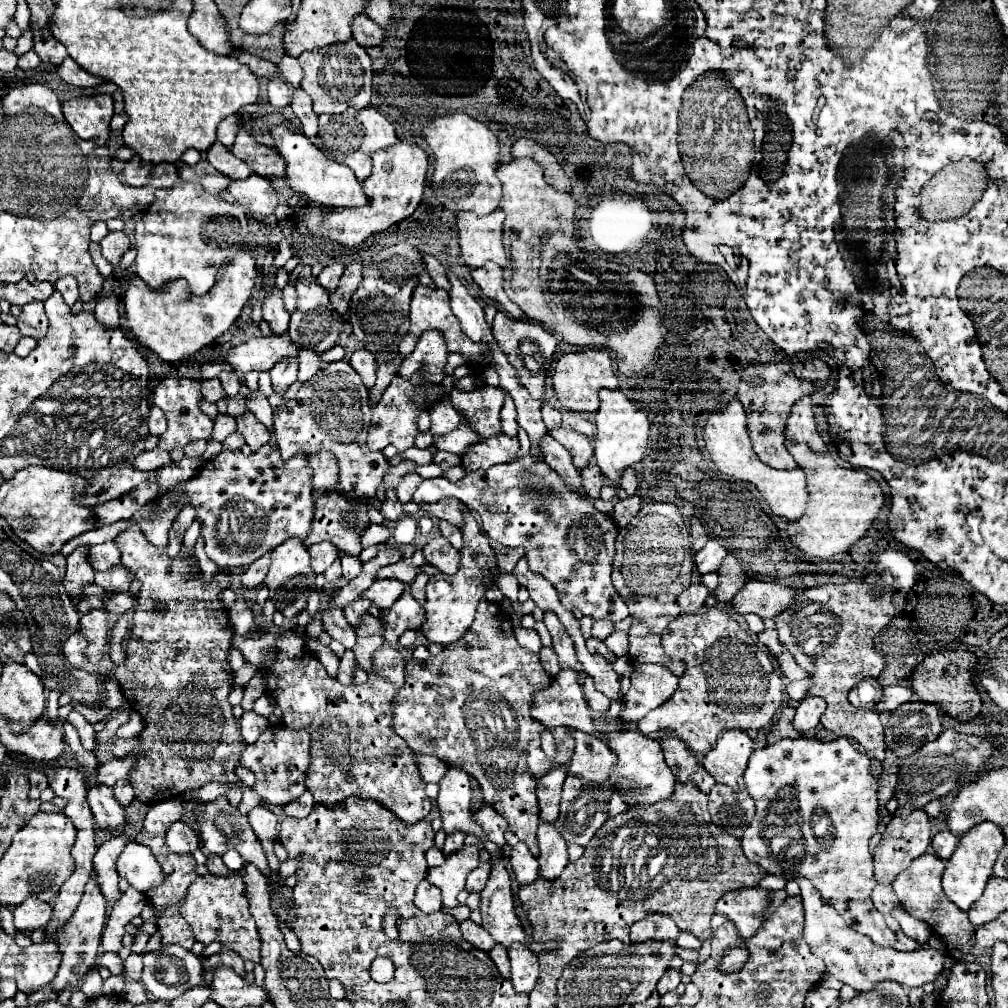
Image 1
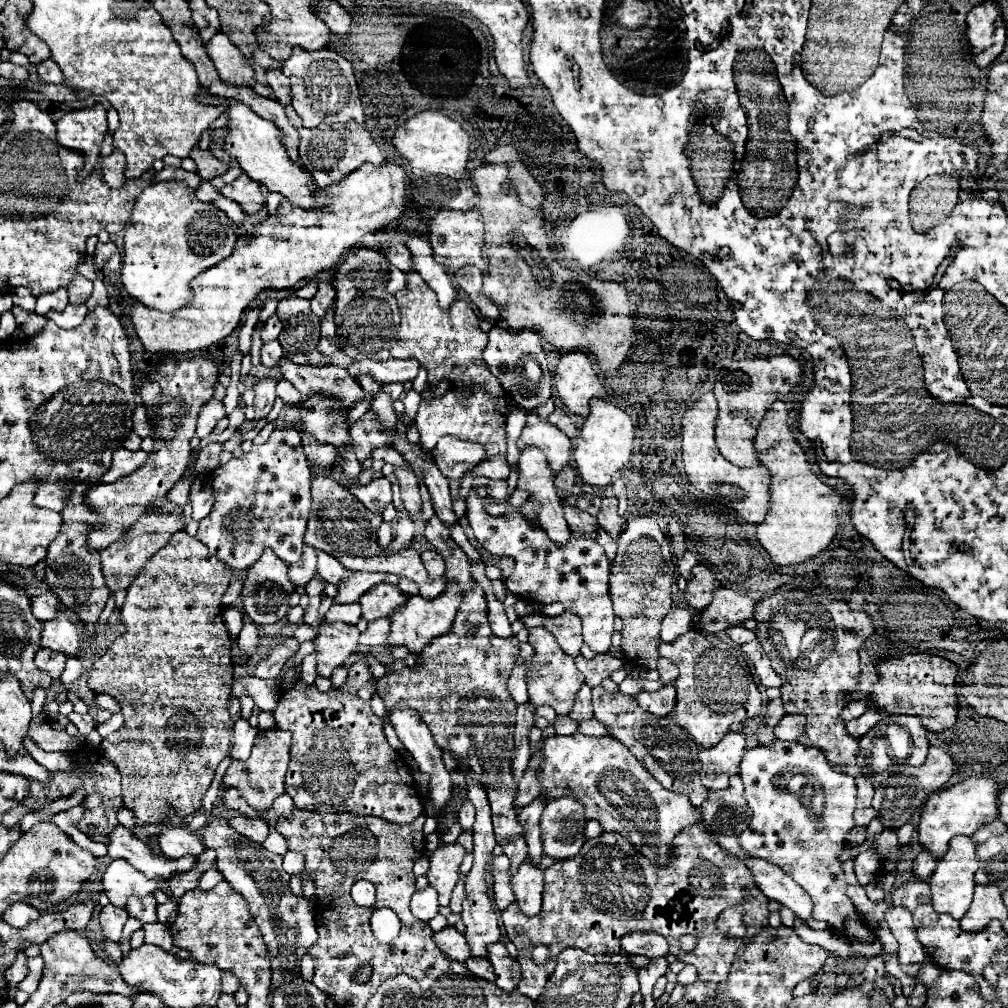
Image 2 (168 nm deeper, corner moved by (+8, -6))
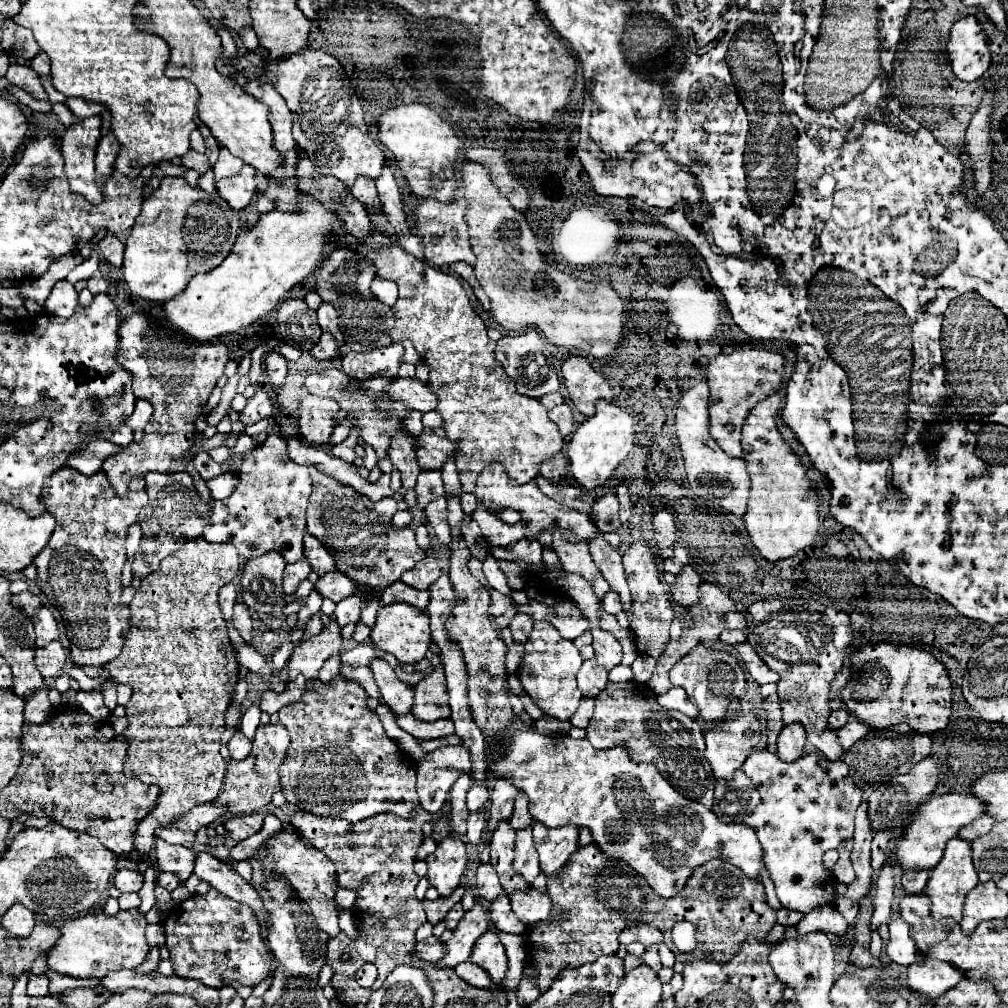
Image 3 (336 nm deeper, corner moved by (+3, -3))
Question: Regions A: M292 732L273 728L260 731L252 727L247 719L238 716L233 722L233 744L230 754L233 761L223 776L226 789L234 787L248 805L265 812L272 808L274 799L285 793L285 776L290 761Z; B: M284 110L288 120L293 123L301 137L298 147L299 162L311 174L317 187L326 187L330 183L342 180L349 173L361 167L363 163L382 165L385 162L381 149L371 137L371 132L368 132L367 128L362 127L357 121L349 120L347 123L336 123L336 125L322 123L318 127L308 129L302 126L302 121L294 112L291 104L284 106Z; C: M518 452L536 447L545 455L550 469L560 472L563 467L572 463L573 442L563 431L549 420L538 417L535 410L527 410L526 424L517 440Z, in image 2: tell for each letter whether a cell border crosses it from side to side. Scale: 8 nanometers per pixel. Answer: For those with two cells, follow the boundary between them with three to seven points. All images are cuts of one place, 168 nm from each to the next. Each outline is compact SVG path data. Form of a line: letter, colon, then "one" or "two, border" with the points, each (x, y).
A: two, border (259, 730), (254, 737), (248, 756), (243, 760), (233, 759)
B: one
C: one

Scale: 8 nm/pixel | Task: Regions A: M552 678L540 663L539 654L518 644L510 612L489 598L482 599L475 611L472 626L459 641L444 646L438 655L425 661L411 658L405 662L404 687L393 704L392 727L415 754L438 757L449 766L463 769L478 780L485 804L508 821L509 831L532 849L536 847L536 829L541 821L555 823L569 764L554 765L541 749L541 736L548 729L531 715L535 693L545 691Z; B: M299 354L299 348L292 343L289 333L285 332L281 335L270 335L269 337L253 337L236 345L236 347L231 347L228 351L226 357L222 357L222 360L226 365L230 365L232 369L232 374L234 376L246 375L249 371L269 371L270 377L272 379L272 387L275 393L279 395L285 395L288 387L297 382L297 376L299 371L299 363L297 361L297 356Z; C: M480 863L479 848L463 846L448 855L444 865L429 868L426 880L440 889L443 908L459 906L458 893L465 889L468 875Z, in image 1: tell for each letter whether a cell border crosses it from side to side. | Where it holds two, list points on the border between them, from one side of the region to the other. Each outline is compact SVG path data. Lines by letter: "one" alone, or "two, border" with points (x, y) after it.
A: two, border (553, 764), (536, 784), (539, 818), (541, 820)
B: two, border (296, 358), (287, 356), (276, 362), (268, 370)
C: one

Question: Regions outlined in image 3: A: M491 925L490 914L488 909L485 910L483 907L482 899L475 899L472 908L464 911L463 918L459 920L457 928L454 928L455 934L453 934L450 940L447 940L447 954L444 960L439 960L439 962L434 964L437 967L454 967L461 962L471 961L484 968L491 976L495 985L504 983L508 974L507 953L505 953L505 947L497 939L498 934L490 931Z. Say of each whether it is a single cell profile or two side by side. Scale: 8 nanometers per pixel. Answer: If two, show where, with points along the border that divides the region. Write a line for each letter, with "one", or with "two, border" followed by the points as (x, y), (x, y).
A: two, border (489, 931), (486, 931), (475, 941), (470, 960)

